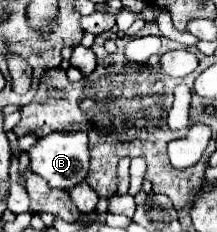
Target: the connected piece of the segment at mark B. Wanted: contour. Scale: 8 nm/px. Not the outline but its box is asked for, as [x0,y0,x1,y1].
[29,131,89,191]

